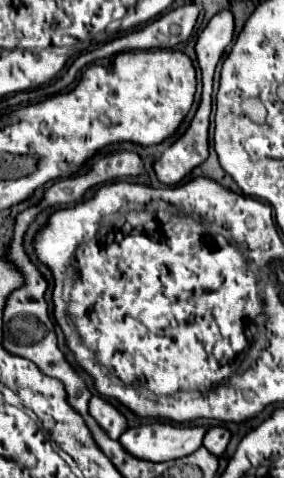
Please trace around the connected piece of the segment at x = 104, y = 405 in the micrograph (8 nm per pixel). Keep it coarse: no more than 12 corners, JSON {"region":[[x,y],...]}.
{"region":[[93,395],[89,411],[111,439],[127,429],[125,415],[105,397]]}

